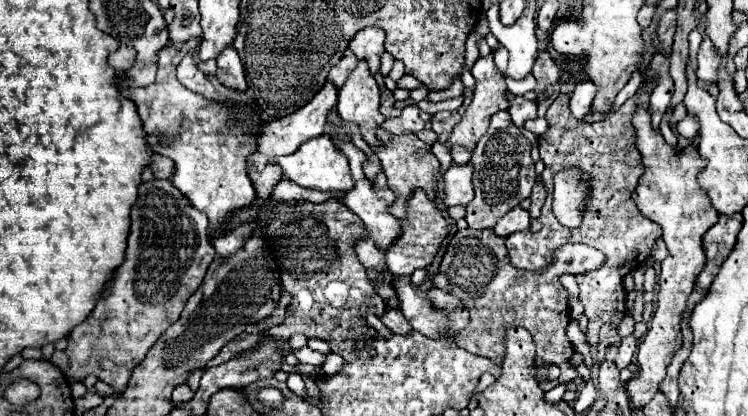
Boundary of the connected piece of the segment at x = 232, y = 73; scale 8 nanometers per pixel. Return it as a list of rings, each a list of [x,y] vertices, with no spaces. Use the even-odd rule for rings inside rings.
[[[227,48],[227,52],[223,52],[223,56],[219,56],[217,60],[217,80],[233,90],[245,92],[247,90],[247,82],[245,82],[245,70],[243,64],[239,60],[239,54],[233,48]]]

